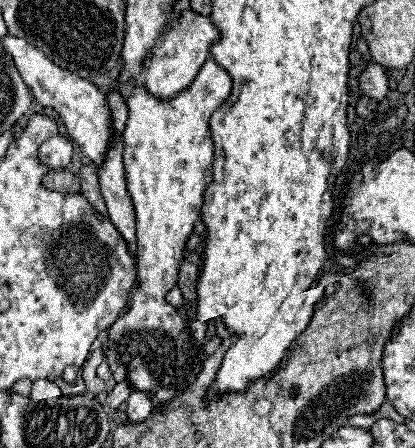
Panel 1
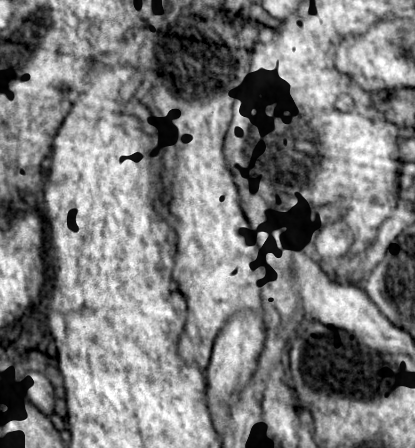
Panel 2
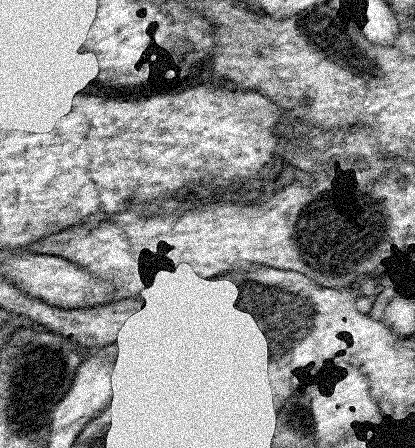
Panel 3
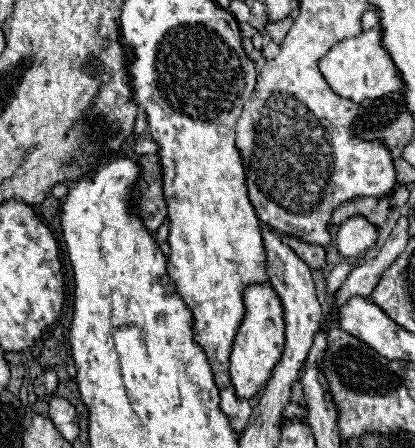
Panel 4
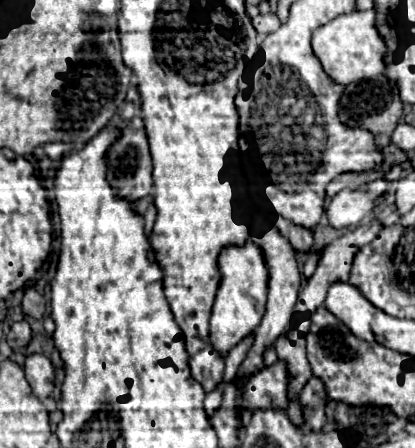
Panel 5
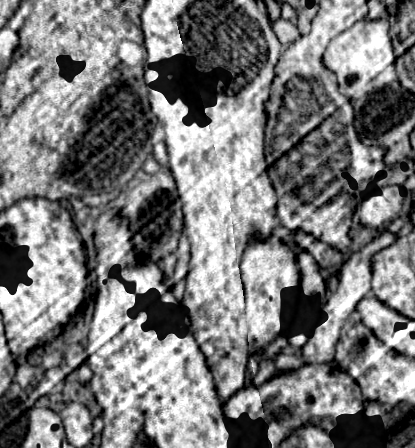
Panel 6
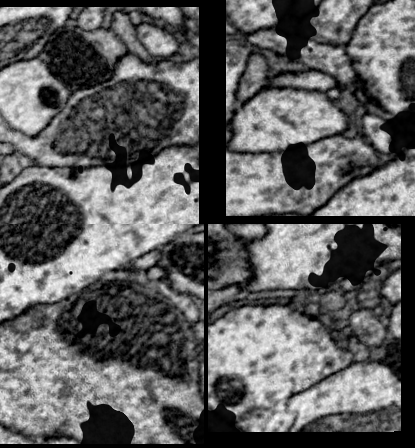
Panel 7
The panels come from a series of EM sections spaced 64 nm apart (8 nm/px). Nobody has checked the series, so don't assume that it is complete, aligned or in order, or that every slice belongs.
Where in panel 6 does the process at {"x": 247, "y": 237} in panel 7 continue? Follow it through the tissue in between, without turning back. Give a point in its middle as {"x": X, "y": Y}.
{"x": 167, "y": 266}

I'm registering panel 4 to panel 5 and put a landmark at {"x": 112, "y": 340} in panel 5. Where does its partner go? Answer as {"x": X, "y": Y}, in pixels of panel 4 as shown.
{"x": 135, "y": 380}

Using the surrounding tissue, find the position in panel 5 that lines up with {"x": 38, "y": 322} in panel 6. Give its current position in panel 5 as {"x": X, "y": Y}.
{"x": 4, "y": 272}

